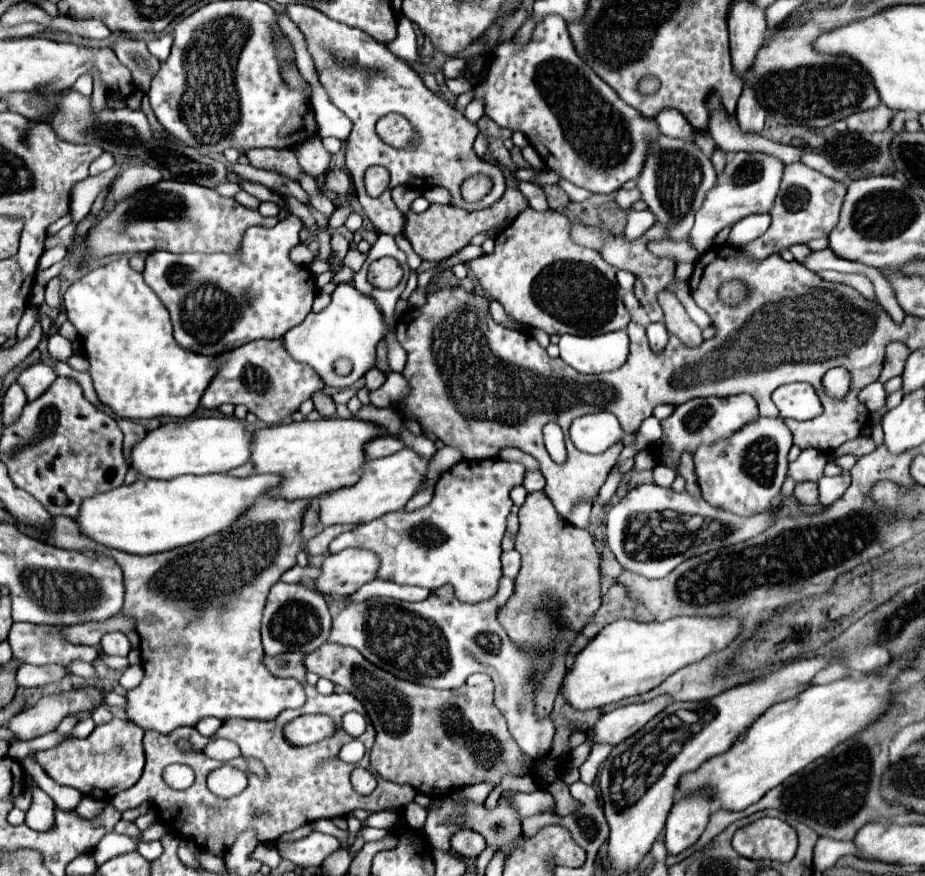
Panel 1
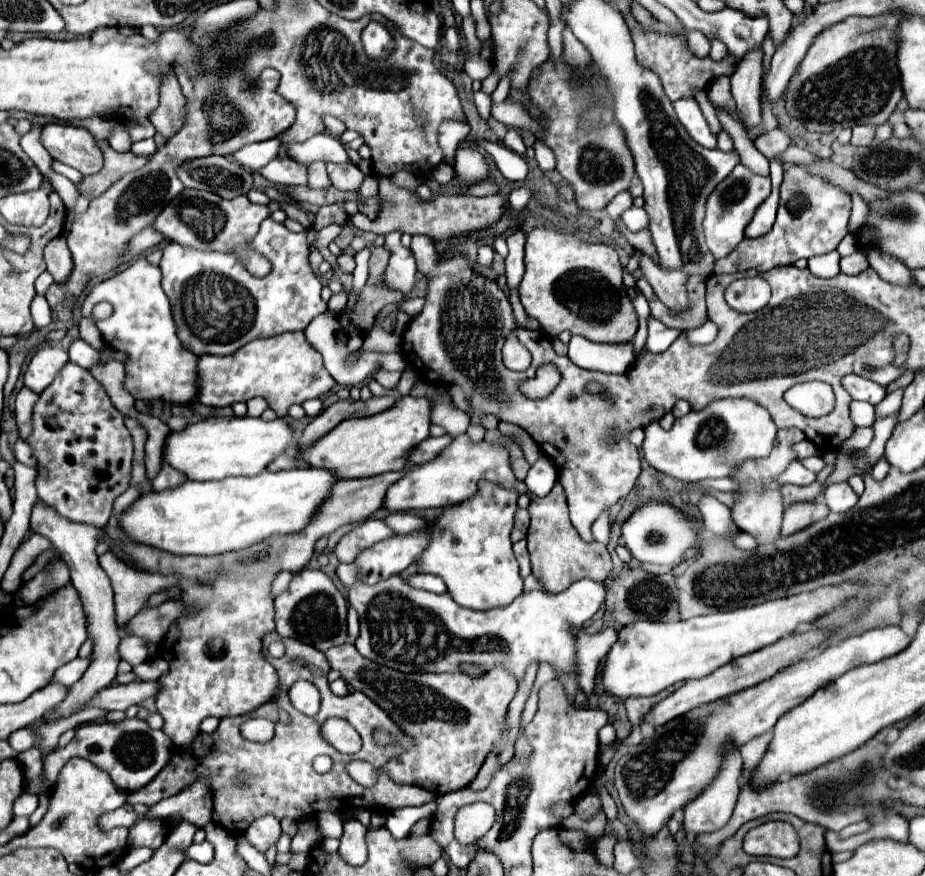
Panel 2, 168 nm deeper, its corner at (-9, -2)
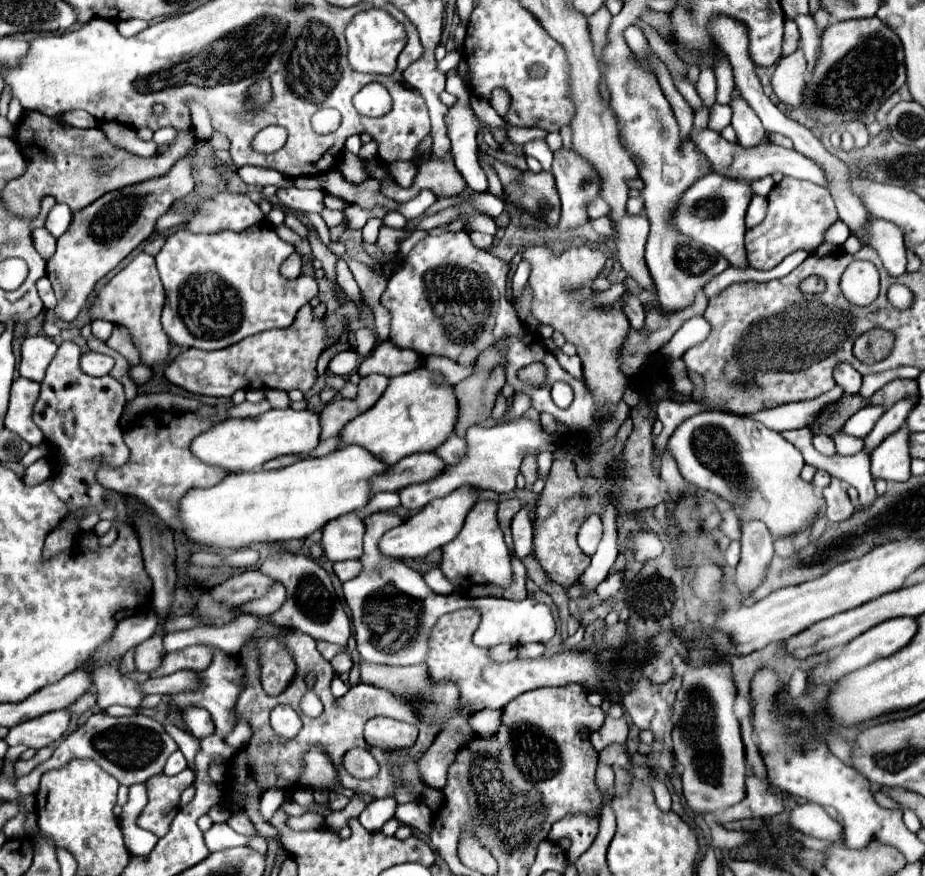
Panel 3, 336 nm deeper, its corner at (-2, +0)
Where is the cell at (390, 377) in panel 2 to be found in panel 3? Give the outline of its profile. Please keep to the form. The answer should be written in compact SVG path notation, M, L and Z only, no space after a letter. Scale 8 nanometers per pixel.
M390 340L380 342L370 356L366 356L358 368L360 376L384 374L388 378L412 372L420 366L420 356L410 350L396 348Z

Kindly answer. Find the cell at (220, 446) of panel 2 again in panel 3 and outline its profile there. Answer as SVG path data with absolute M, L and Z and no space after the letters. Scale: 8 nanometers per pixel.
M272 408L256 418L228 418L208 432L196 436L192 452L206 464L222 466L230 472L250 472L264 462L284 454L310 454L320 444L320 414L312 410Z

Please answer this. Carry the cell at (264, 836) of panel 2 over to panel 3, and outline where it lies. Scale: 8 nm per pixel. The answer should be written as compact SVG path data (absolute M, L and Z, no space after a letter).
M272 788L272 792L264 792L264 796L260 800L260 812L262 812L264 820L268 820L280 808L280 804L284 800L286 800L286 792L276 792L274 788Z

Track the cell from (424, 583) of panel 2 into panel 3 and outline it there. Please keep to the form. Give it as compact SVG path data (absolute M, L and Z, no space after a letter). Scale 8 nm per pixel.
M434 568L434 570L430 570L428 574L424 574L424 580L428 582L430 588L434 588L434 592L440 592L440 594L450 594L450 592L454 592L454 584L442 574L440 568Z

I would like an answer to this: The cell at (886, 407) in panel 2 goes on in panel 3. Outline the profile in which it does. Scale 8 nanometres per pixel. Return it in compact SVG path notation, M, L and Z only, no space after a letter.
M864 406L862 410L858 410L854 416L848 418L848 422L842 426L842 432L848 436L856 436L856 438L864 438L866 434L870 434L870 430L874 428L876 420L884 414L882 406Z

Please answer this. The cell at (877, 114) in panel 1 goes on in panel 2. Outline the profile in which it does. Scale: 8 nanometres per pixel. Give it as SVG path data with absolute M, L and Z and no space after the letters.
M855 126L853 128L851 144L855 144L855 146L871 146L873 140L875 140L875 126Z

